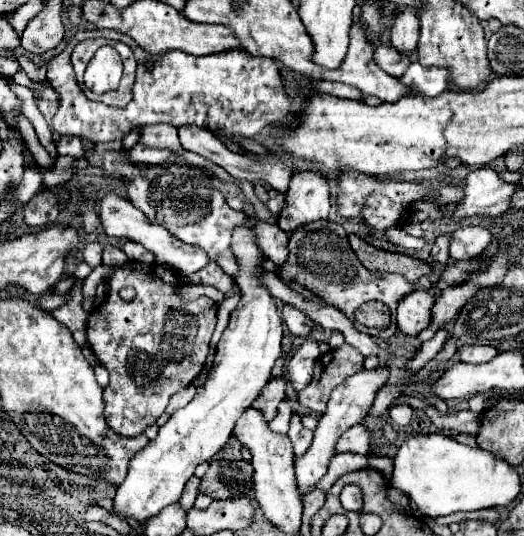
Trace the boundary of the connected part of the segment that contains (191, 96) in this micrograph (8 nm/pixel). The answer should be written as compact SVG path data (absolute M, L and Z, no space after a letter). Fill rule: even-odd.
M79 29L71 37L67 47L59 55L49 59L49 65L47 65L47 81L61 95L61 105L57 111L57 133L59 135L77 135L77 137L85 137L91 143L101 143L101 141L123 139L131 129L141 127L141 125L169 123L173 127L199 125L205 129L221 129L221 131L225 131L227 137L253 137L269 125L283 123L287 119L287 115L291 113L293 101L285 93L277 63L273 59L253 57L247 51L225 51L225 53L217 53L217 55L209 55L209 57L207 55L205 57L193 57L193 55L187 55L181 51L179 53L171 51L163 59L153 57L153 69L147 69L145 63L147 63L147 57L143 57L143 49L129 35L123 35L123 33L113 31L113 29L95 29L95 31ZM89 37L111 37L111 39L123 41L125 45L129 45L133 49L133 53L137 57L137 79L135 79L135 87L133 87L133 99L125 109L107 107L103 103L93 103L93 101L85 99L85 95L81 95L81 89L75 81L73 65L71 65L71 51L79 41L89 39Z

